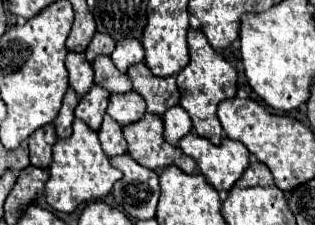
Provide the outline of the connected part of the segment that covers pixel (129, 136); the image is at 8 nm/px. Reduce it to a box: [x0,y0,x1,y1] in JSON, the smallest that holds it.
[123,114,197,174]

